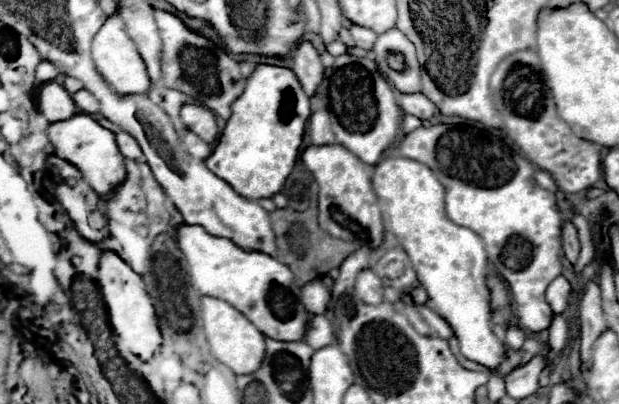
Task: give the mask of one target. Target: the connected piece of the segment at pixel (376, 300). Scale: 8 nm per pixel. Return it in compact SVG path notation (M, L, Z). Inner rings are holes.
M362 270L356 278L356 294L366 304L382 304L382 280L370 270Z

